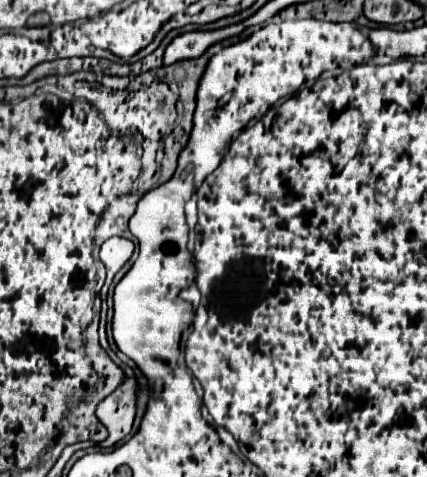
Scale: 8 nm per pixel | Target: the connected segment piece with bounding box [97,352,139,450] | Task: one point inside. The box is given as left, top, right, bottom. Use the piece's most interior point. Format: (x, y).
(117, 411)

